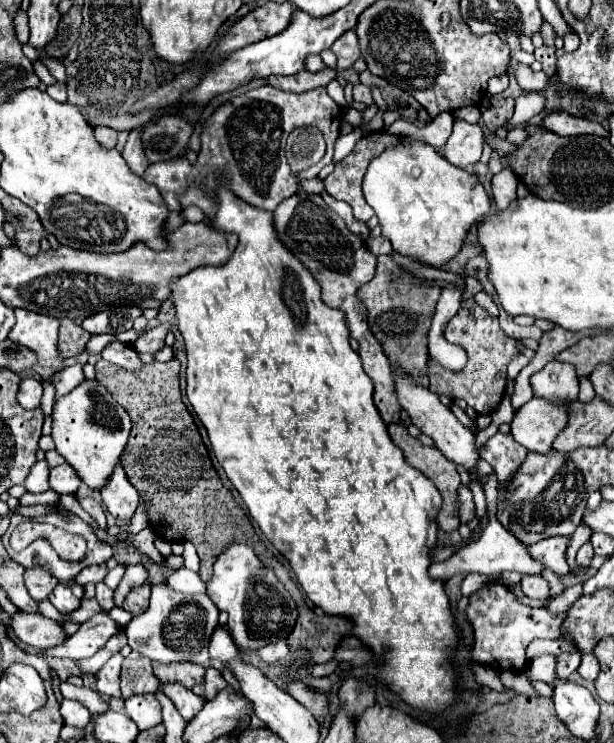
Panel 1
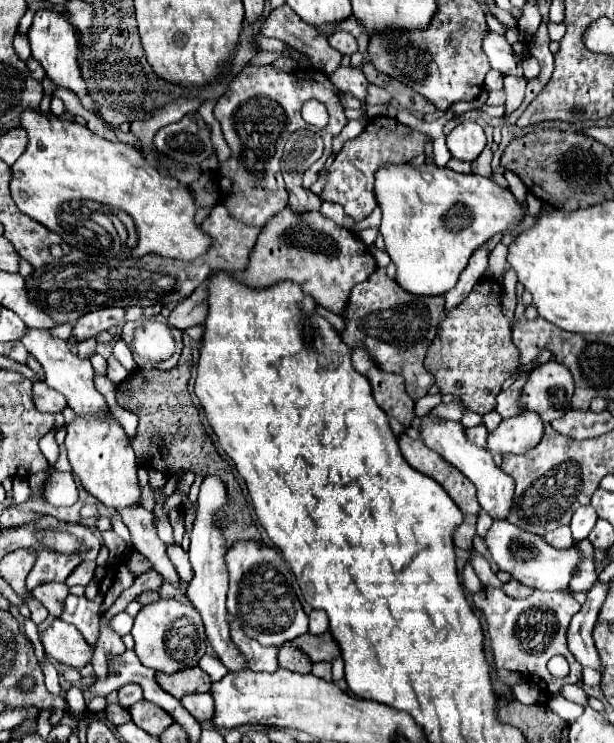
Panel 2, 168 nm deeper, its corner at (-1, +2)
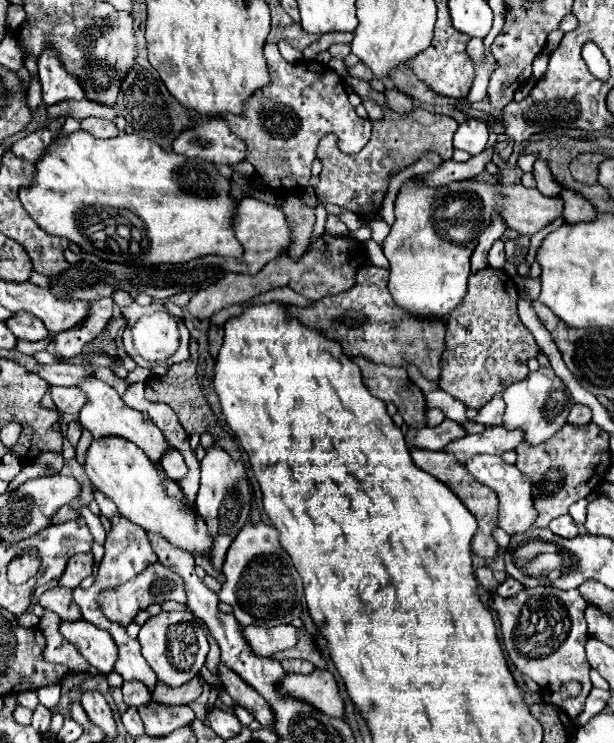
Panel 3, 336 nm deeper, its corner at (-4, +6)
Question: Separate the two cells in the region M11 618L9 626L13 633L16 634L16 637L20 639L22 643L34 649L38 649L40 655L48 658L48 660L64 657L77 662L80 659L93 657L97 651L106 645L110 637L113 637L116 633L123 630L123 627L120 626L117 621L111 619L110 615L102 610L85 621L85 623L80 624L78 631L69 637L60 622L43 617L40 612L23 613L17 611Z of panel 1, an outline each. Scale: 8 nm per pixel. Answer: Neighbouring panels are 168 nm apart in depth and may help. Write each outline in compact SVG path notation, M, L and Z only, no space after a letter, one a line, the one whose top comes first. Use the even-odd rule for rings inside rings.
M100 610L92 618L80 624L76 633L66 638L63 645L41 650L40 655L53 660L68 658L75 660L86 659L102 649L110 637L123 630L123 627L110 618L107 612Z
M17 611L11 617L10 628L22 643L41 650L63 645L68 635L60 622L43 617L40 612L23 613Z

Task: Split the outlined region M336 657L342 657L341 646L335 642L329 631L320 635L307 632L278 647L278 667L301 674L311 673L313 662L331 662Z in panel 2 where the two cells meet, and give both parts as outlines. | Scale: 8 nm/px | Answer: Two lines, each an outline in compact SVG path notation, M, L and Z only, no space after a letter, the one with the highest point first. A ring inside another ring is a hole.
M329 631L320 635L307 632L292 639L292 644L303 651L311 662L331 662L336 657L342 657L341 646L335 642Z
M292 641L278 647L278 667L301 674L311 673L313 662L303 651L298 650Z

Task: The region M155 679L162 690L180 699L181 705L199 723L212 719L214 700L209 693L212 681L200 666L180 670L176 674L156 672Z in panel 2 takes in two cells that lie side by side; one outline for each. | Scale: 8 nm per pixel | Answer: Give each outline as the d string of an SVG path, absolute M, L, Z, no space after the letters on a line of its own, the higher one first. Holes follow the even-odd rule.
M200 666L180 670L176 674L156 672L155 679L162 690L176 699L182 699L188 694L208 693L212 684L210 675Z
M209 692L184 695L180 702L199 723L212 719L214 700Z

